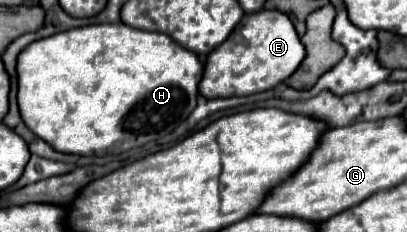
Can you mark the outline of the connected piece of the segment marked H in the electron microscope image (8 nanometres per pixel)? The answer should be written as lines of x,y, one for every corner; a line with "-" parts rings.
100,23
100,25
86,25
70,31
62,31
58,35
44,37
40,41
30,43
22,53
20,59
16,61
16,73
18,73
18,107
22,121
30,131
34,131
40,139
46,139
50,147
62,153
74,153
74,155
118,155
124,151
130,151
134,147
140,147
144,143
156,141
168,133
172,133
196,107
196,95
198,95
198,83
202,79
202,63
200,59
182,47
174,43
170,37
162,33
152,33
152,31
142,31
128,27
124,23

